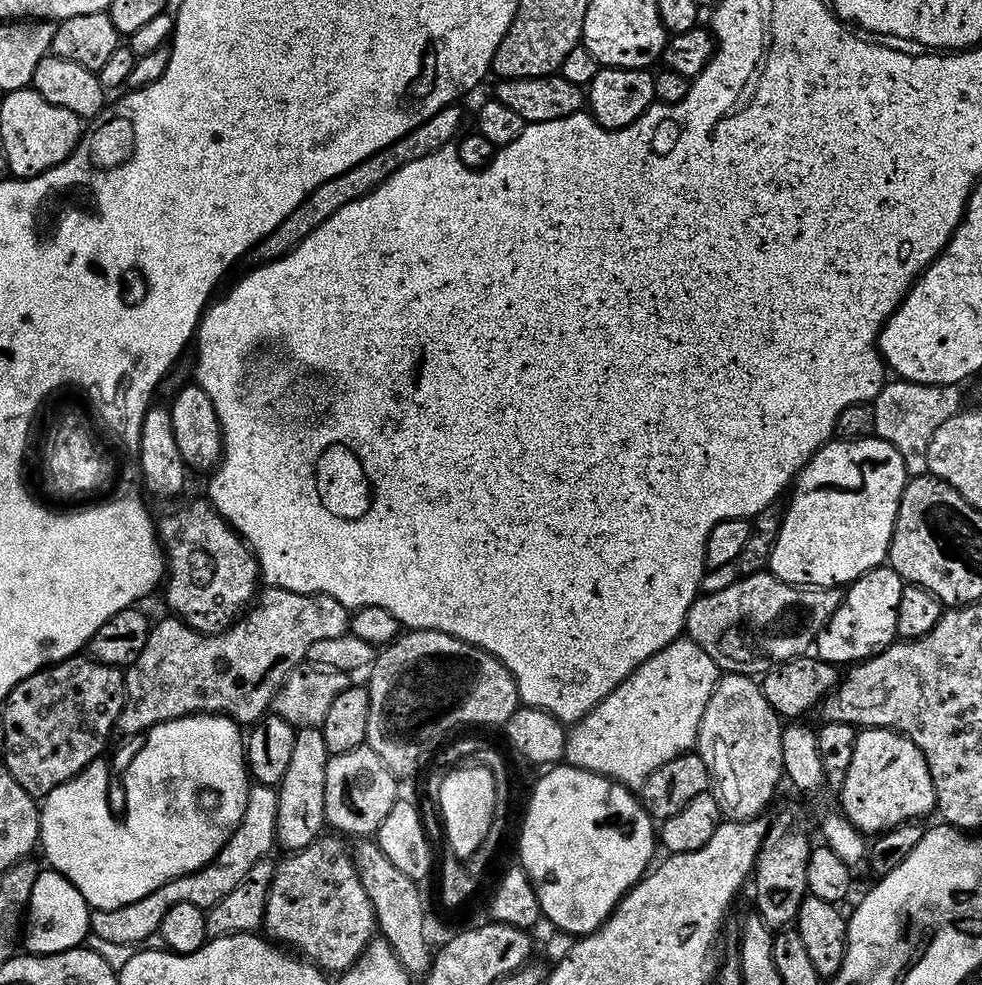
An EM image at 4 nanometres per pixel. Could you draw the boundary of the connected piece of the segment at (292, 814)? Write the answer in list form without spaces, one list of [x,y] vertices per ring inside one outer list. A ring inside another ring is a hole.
[[[298,728],[294,738],[294,751],[282,782],[278,785],[278,818],[276,819],[276,844],[284,847],[285,853],[297,852],[320,839],[326,828],[324,799],[326,798],[326,764],[330,753],[326,750],[326,738],[322,738],[319,728]]]

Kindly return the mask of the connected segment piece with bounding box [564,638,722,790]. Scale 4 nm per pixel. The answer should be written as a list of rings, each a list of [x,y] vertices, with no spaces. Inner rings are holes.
[[[687,638],[670,642],[567,729],[564,760],[575,768],[609,776],[629,789],[639,790],[662,762],[695,749],[706,702],[710,702],[721,675],[722,670],[702,646]]]

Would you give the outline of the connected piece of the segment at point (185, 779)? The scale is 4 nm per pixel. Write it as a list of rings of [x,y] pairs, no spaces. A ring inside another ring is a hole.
[[[193,712],[190,716],[174,718],[154,726],[143,737],[144,745],[132,756],[128,769],[124,772],[124,820],[119,820],[112,813],[108,805],[108,768],[103,759],[90,762],[74,778],[62,782],[54,790],[50,790],[48,796],[43,797],[40,804],[40,838],[39,847],[44,848],[44,856],[51,867],[62,875],[77,888],[82,898],[92,910],[114,910],[126,906],[130,902],[138,902],[138,898],[146,898],[158,886],[170,882],[174,878],[184,876],[187,872],[197,872],[199,868],[206,867],[218,854],[218,850],[230,838],[230,834],[238,826],[242,814],[246,810],[248,790],[250,787],[250,773],[246,763],[246,740],[242,735],[241,725],[229,716],[221,716],[210,712]]]

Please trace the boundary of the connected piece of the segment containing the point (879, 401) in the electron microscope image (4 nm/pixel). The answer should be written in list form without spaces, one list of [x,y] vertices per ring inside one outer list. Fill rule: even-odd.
[[[911,380],[887,381],[872,401],[875,410],[875,435],[890,442],[899,454],[909,477],[928,472],[928,452],[934,431],[961,409],[961,387],[955,384],[922,384]]]

